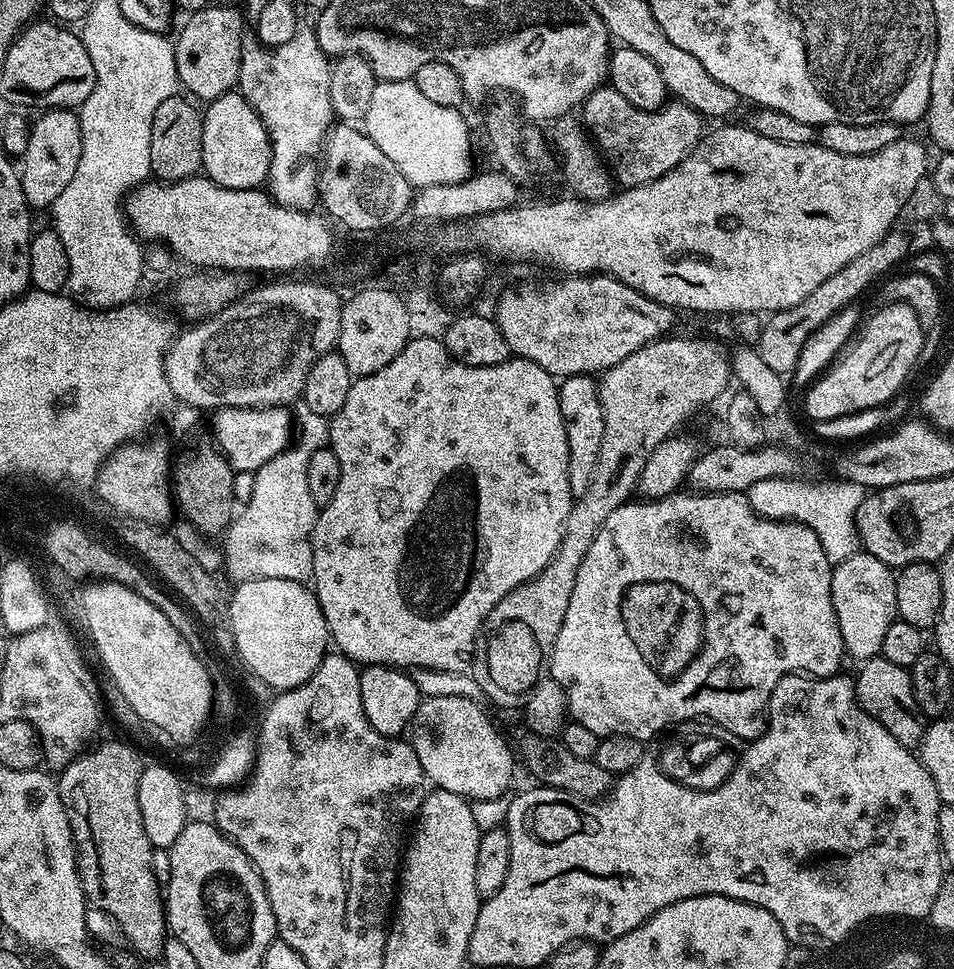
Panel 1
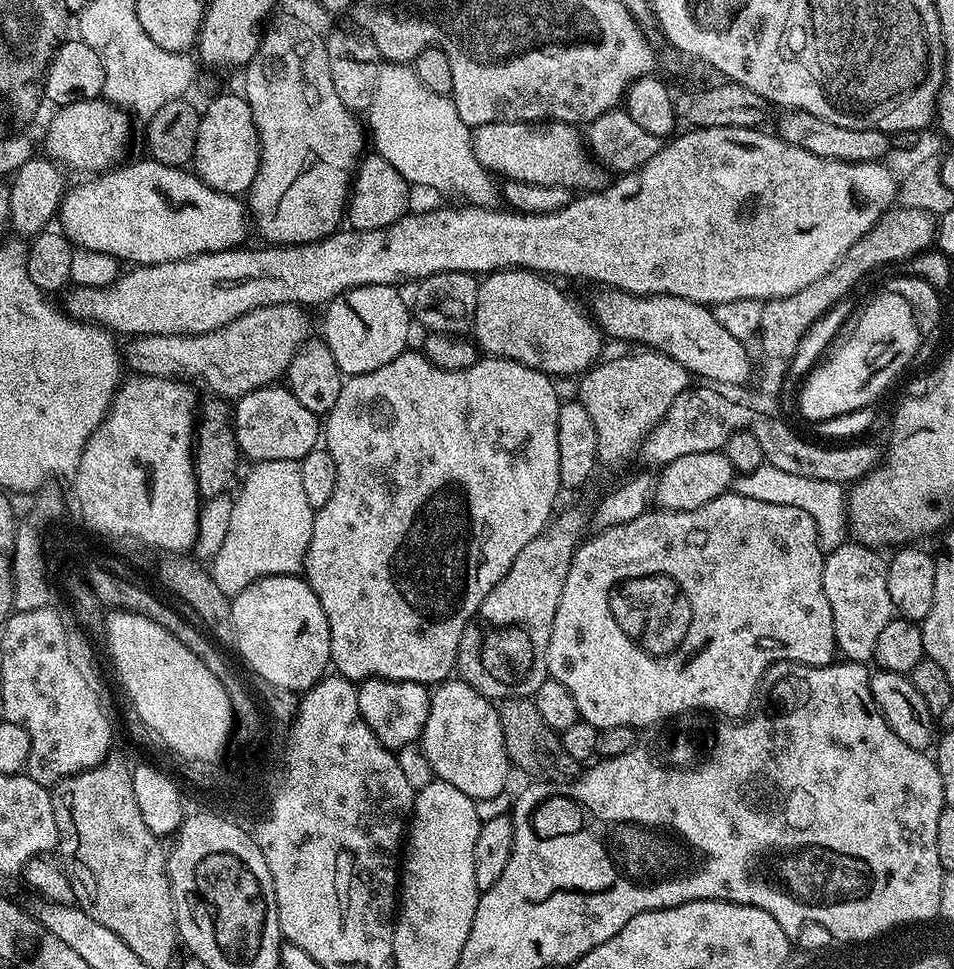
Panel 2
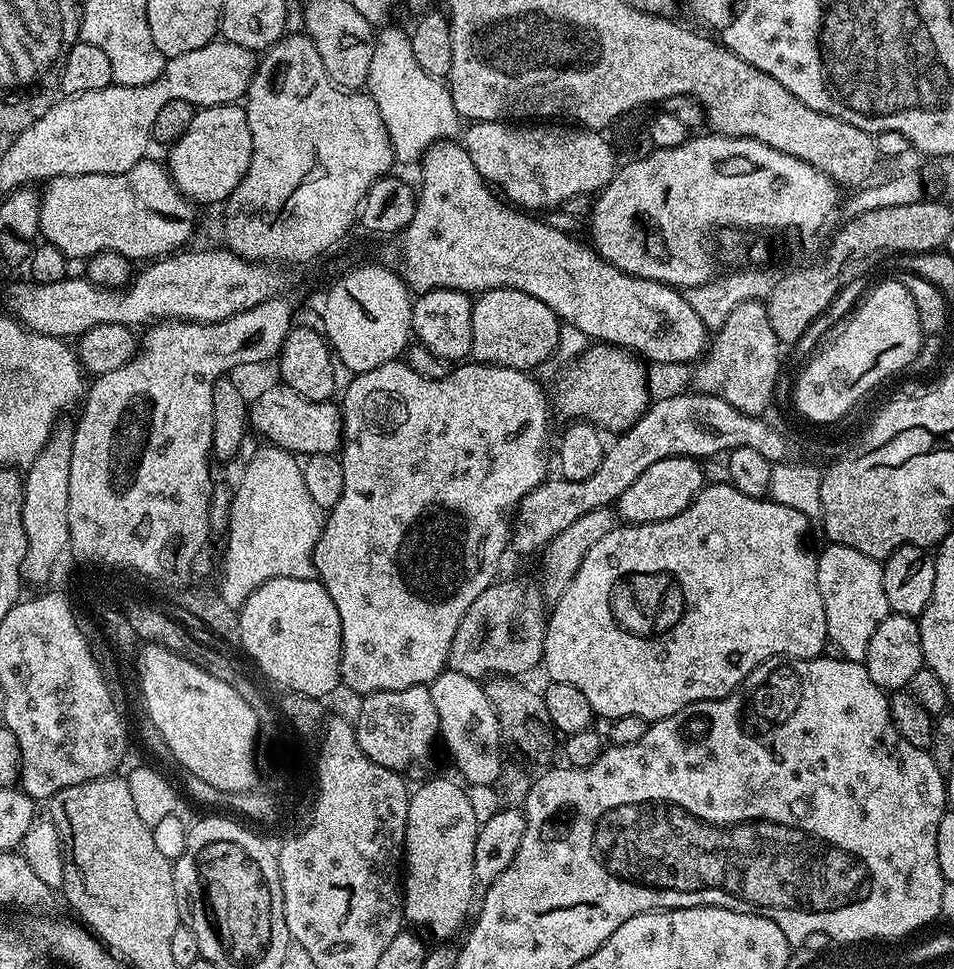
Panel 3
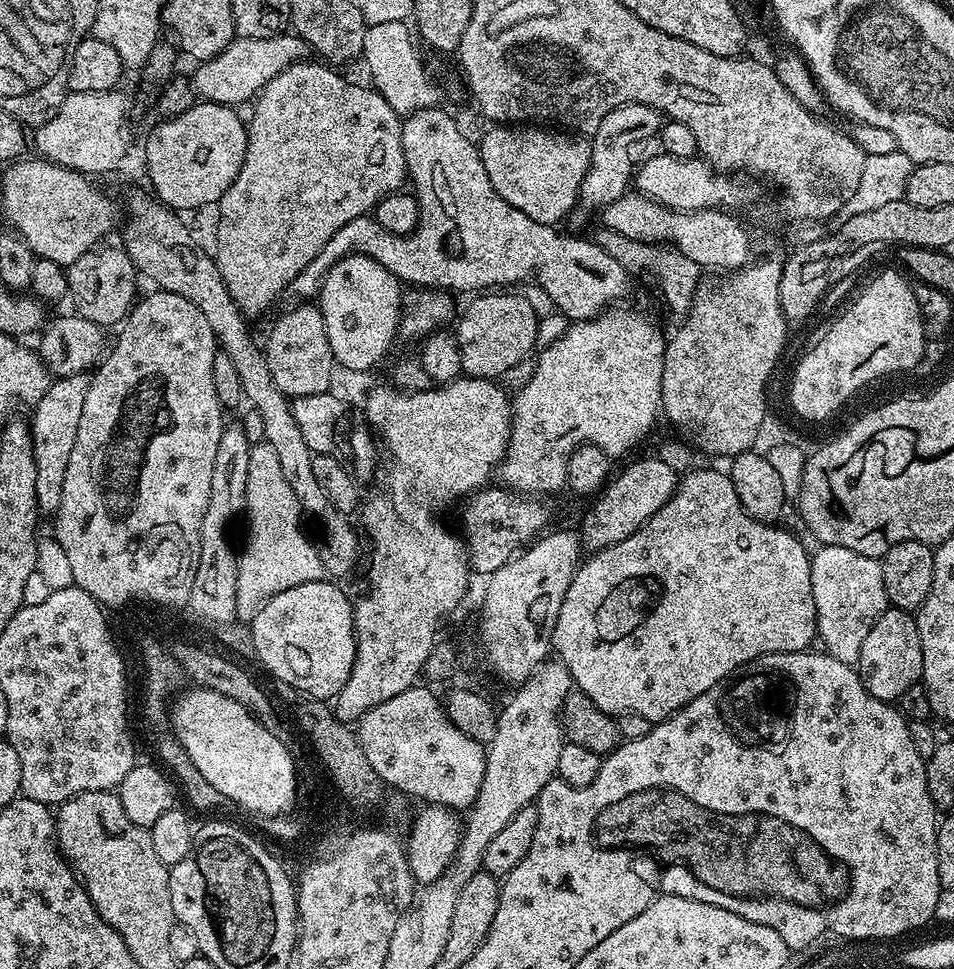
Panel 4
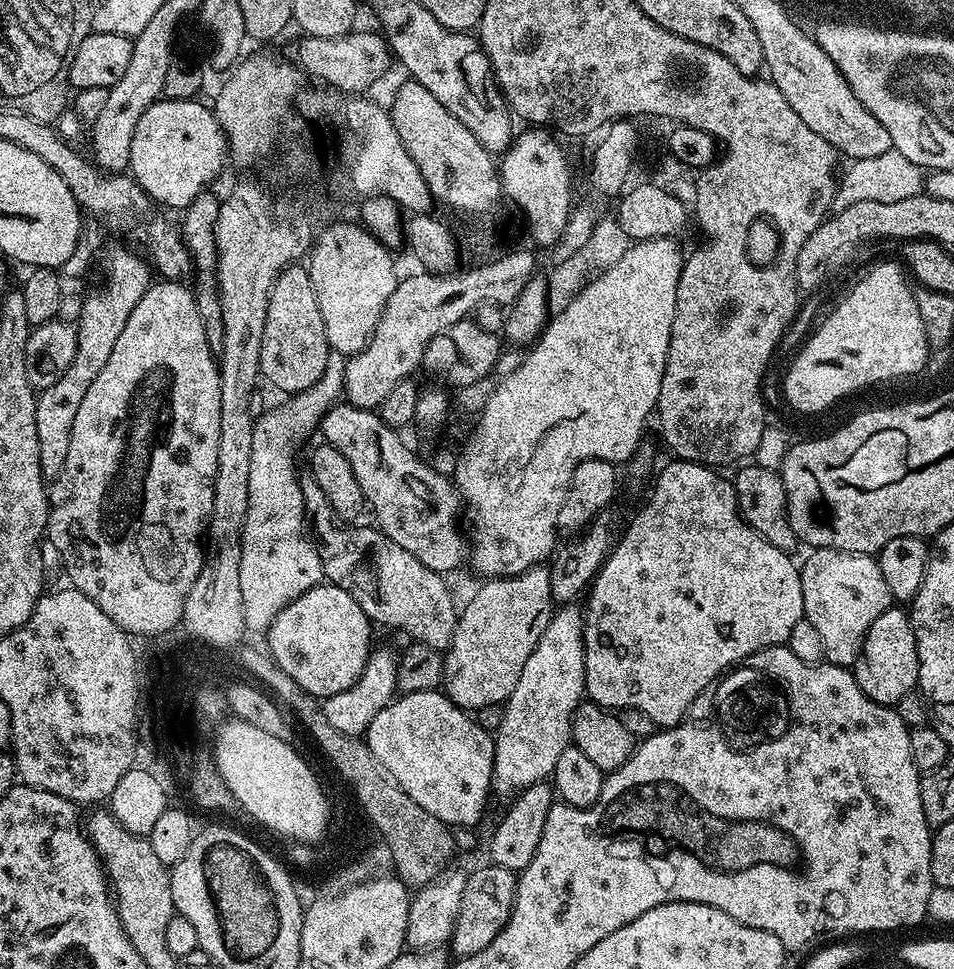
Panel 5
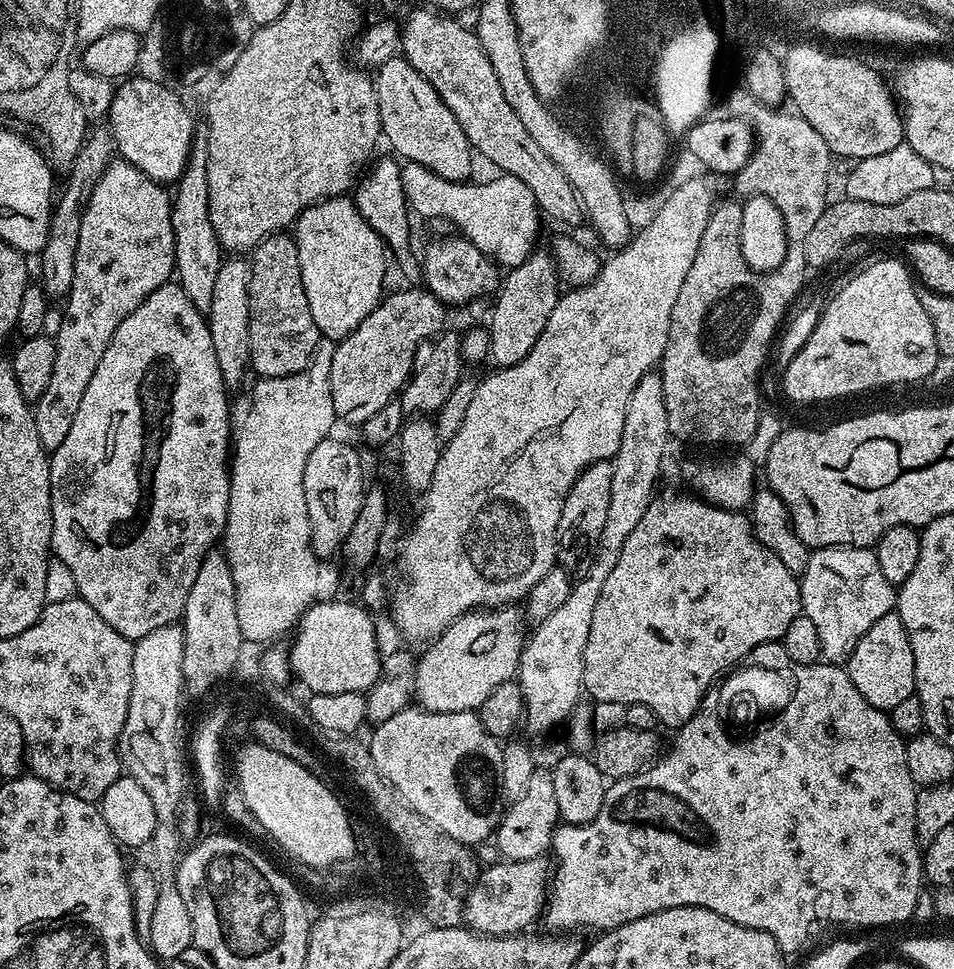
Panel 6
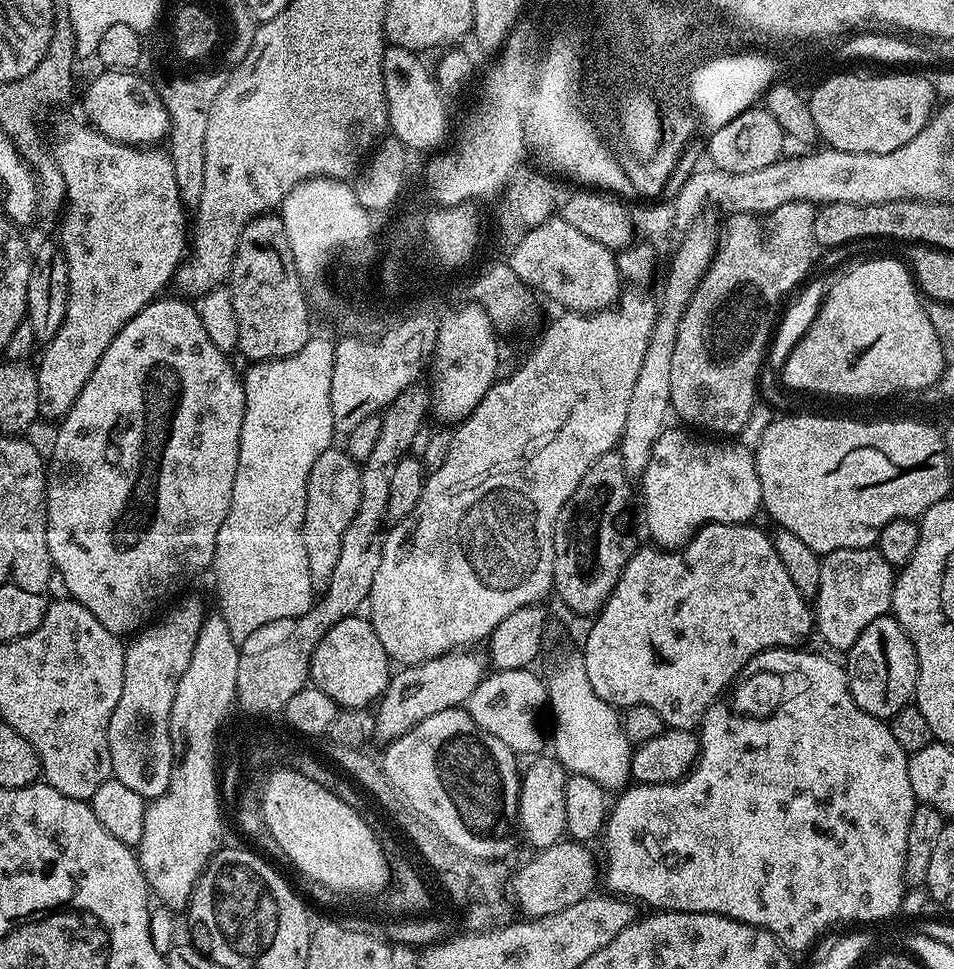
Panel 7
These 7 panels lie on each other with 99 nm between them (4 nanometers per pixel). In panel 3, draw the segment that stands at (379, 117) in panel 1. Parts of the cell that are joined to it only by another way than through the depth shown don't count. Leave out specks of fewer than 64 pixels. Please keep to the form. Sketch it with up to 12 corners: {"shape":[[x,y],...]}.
{"shape":[[405,29],[376,32],[366,91],[397,161],[455,137],[447,83]]}

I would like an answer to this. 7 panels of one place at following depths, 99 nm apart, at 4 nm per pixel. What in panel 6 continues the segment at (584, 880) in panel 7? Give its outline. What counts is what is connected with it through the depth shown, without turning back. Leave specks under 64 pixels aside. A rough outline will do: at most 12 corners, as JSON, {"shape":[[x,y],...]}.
{"shape":[[544,856],[481,871],[463,923],[482,936],[515,936],[543,917]]}

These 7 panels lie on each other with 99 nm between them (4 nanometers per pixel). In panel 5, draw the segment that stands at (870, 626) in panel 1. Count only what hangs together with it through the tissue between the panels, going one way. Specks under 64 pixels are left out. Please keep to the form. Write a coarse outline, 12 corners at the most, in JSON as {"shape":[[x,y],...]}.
{"shape":[[817,548],[799,565],[823,659],[851,669],[894,604],[880,561]]}

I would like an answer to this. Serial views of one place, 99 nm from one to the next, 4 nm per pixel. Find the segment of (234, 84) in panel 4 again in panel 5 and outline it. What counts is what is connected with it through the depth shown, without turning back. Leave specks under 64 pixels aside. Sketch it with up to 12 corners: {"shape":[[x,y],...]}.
{"shape":[[379,31],[301,35],[294,63],[340,94],[367,93],[394,60]]}

